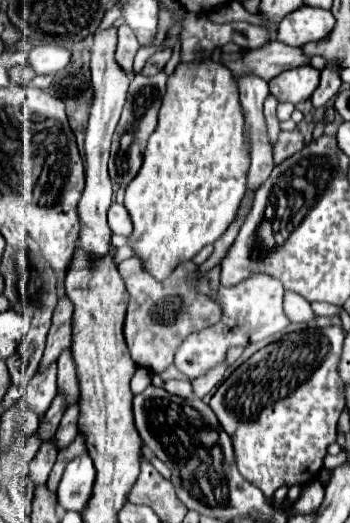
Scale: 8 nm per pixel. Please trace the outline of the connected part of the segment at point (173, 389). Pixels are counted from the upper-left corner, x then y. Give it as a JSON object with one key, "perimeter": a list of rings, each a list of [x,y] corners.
{"perimeter":[[[165,380],[163,388],[175,396],[183,396],[187,398],[191,394],[191,384],[187,380]]]}

